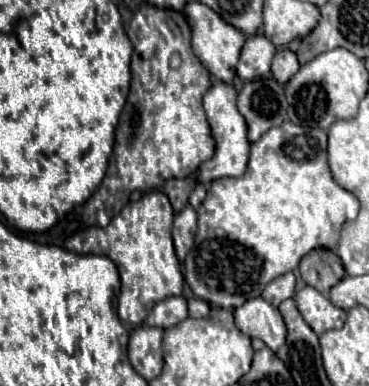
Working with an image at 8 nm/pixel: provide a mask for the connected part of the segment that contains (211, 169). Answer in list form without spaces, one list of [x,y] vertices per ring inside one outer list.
[[[228,83],[212,85],[208,93],[204,95],[204,109],[206,109],[212,137],[216,139],[216,153],[210,161],[198,167],[198,181],[204,185],[210,185],[214,179],[220,179],[220,177],[240,177],[242,173],[246,173],[250,141],[246,137],[248,133],[246,121],[238,113],[238,107],[236,107],[236,91]]]

